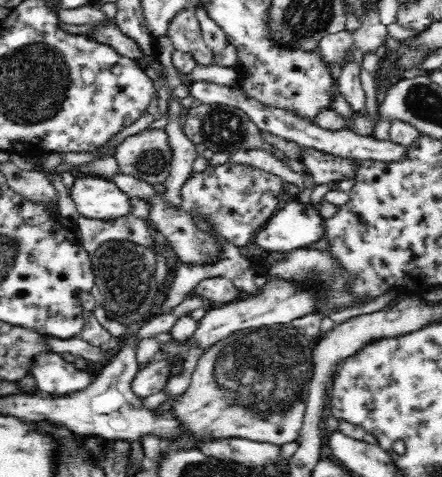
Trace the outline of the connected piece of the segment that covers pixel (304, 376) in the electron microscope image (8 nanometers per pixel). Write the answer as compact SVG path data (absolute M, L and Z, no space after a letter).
M292 323L239 330L215 342L198 358L187 389L172 401L169 412L179 422L179 435L162 439L160 458L173 454L173 451L188 451L190 447L200 450L200 442L222 438L246 438L278 446L297 442L314 376L314 345L315 340L309 339Z

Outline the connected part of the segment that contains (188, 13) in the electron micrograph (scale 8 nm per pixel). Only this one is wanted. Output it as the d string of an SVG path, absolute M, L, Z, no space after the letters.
M180 10L172 18L167 30L166 36L170 39L176 52L189 53L200 66L216 64L215 53L204 45L200 24L193 10Z

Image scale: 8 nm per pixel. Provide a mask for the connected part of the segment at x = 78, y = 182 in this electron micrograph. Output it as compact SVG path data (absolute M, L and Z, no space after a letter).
M76 175L75 185L69 193L76 204L77 211L88 218L114 220L128 216L132 212L130 195L104 177Z

